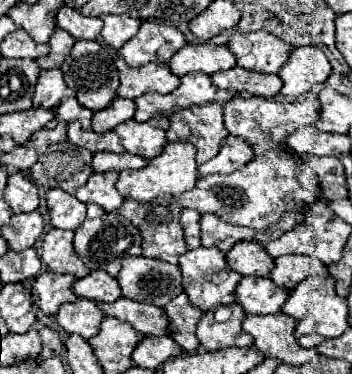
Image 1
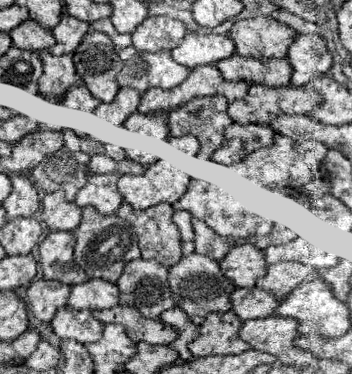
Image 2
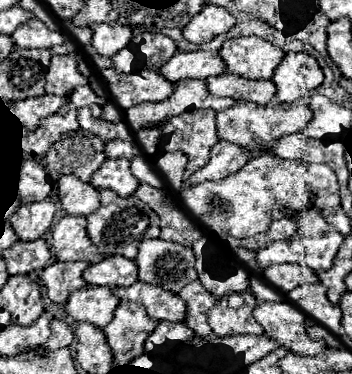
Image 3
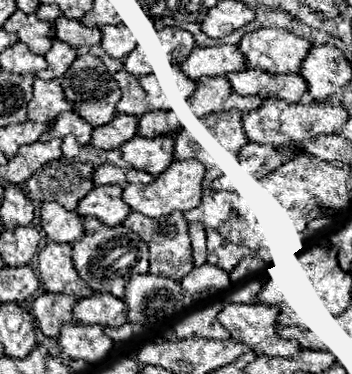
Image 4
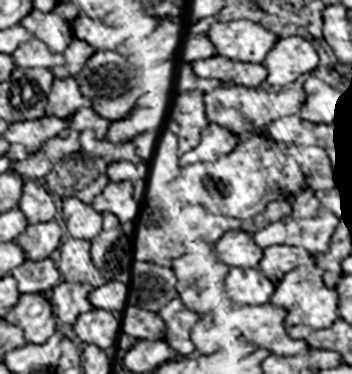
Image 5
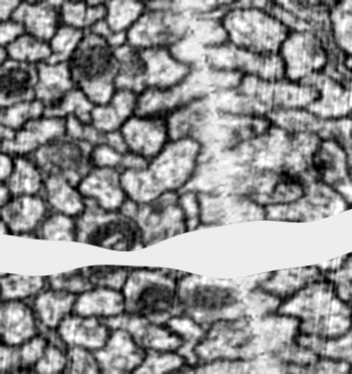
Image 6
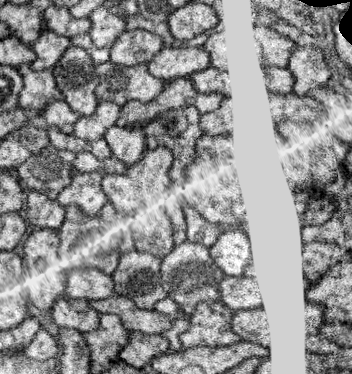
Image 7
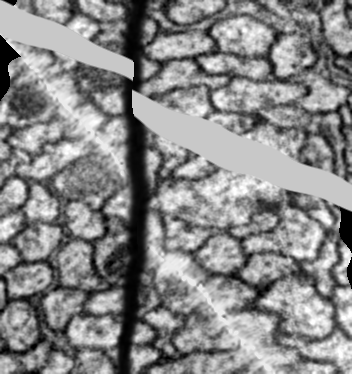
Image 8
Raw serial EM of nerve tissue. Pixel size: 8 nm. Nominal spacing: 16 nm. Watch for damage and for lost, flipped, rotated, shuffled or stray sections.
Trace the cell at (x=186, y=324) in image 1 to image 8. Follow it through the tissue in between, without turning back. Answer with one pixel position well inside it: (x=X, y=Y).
(x=165, y=323)

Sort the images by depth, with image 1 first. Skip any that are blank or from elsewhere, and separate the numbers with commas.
1, 5, 3, 4, 8, 6, 2, 7

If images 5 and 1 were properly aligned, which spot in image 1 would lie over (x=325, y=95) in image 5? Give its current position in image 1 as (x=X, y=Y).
(x=339, y=104)

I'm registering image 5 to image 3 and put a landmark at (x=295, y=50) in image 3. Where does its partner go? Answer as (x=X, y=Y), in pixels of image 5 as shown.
(x=288, y=34)

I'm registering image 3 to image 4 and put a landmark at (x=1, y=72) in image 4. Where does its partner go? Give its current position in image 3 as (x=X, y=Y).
(x=17, y=48)

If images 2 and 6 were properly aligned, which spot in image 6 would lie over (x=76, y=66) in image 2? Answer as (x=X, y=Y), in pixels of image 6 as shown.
(x=72, y=72)

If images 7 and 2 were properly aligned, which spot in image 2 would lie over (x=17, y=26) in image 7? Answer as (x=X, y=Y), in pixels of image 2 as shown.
(x=37, y=10)

